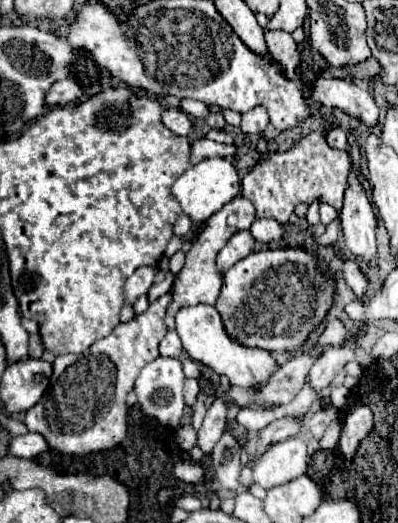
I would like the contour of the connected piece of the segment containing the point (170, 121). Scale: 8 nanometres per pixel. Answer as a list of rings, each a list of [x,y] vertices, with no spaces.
[[[168,108],[162,112],[162,122],[164,126],[174,132],[176,136],[186,136],[190,132],[190,118],[188,114],[184,114],[182,110],[176,110],[176,108]]]

